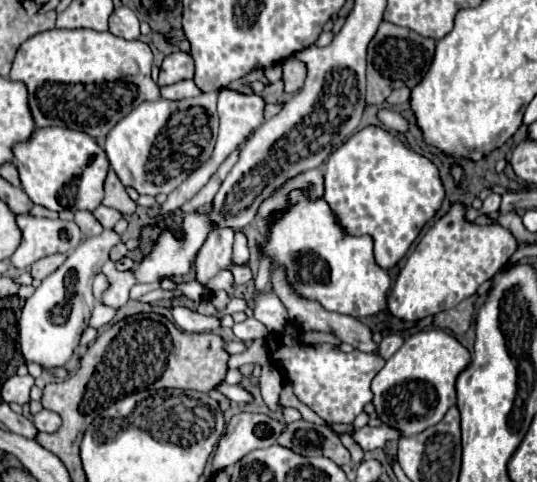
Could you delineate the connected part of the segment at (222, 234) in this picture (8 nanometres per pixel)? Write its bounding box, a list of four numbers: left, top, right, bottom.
[196,229,234,297]

